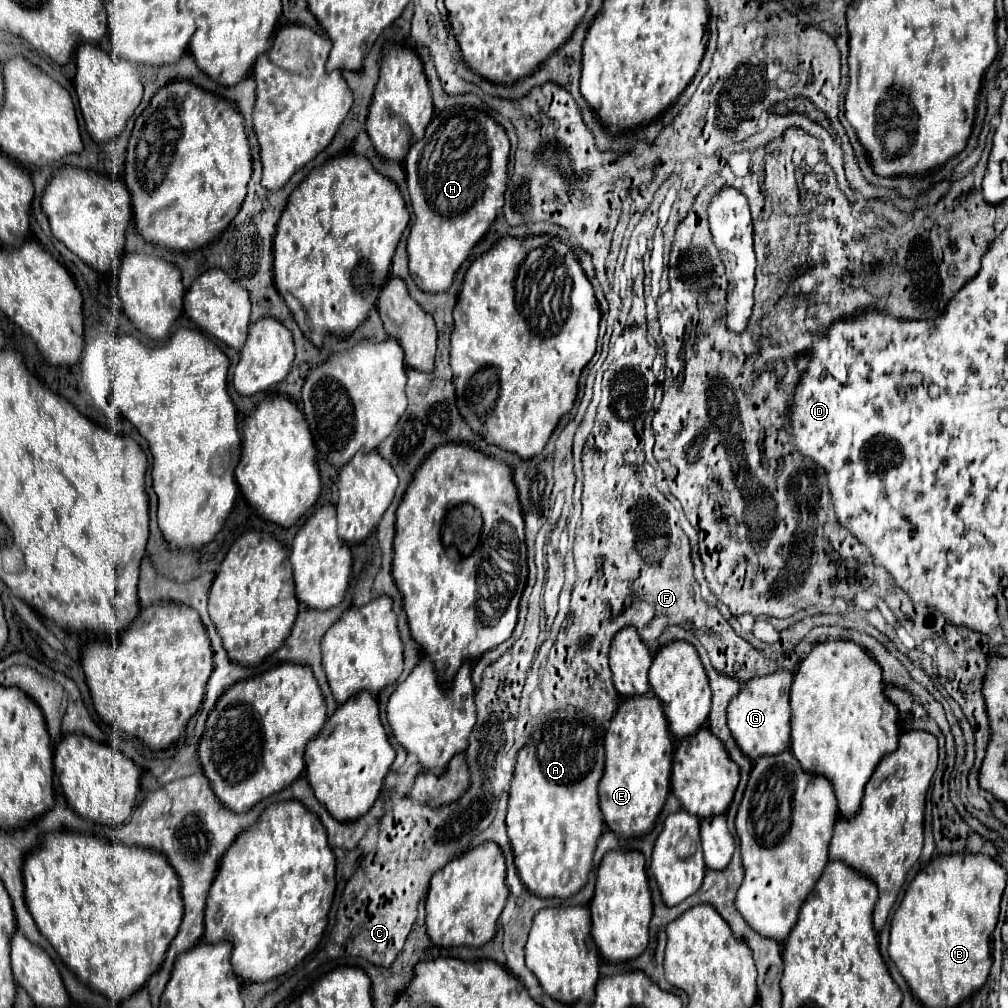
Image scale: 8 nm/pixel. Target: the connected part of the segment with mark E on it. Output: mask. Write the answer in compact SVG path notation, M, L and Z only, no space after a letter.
M654 695L624 699L610 721L604 747L606 767L598 789L604 821L618 837L642 837L652 831L670 793L674 747L662 703Z

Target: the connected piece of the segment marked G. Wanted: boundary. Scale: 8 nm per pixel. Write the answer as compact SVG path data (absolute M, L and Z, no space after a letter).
M776 671L764 677L754 677L746 683L746 687L730 701L728 705L728 727L738 743L740 751L758 759L762 755L778 755L778 751L786 751L790 747L790 685L792 671Z

